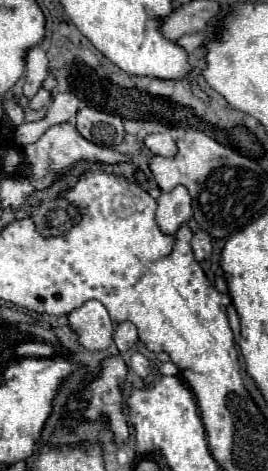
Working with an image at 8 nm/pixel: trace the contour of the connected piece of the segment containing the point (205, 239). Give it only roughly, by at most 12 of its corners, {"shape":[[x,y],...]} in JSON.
{"shape":[[206,230],[192,238],[192,250],[198,262],[212,254],[212,238]]}

